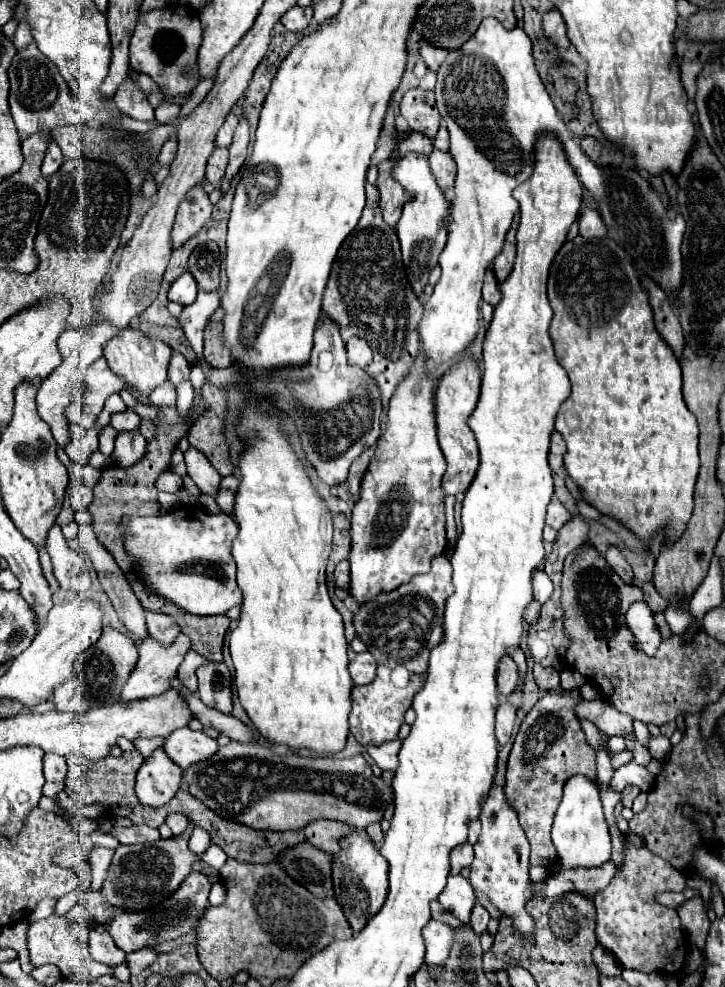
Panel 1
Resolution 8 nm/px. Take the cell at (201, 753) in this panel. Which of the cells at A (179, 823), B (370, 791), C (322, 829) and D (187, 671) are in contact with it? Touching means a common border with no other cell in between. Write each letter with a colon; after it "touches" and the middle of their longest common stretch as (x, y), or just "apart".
A: apart
B: touches (202, 761)
C: apart
D: apart

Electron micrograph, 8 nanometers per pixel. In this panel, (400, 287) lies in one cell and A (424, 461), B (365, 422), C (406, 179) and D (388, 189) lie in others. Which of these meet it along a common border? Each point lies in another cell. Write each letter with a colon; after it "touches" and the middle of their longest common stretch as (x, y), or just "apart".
A: touches (401, 381)
B: touches (378, 390)
C: touches (405, 273)
D: touches (381, 210)

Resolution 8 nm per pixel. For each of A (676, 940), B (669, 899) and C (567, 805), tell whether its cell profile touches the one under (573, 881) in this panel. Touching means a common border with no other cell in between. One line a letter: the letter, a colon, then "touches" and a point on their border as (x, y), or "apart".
A: touches (608, 883)
B: apart
C: touches (585, 866)

